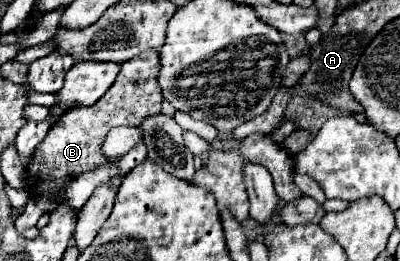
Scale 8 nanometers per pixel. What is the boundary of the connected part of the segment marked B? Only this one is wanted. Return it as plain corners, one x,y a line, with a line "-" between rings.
144,51
144,55
138,55
136,59
130,59
128,63
122,65
114,85
110,87
108,93
104,93
102,99
98,99
92,107
72,107
68,109
66,113
60,115
60,119
50,127
46,139
40,143
40,147
36,149
28,169
26,169
26,175
28,175
28,187
32,191
32,195
42,195
42,193
60,193
64,189
64,185
78,177
80,173
86,173
102,163
112,163
108,157
104,157
100,153
100,147
108,135
108,131
112,127
118,127
118,125
128,125
128,127
140,127
142,121
148,117
148,115
156,115
160,113
160,103
162,103
162,91
160,91
160,85
158,85
158,75
160,71
160,59
158,59
158,53
156,51

